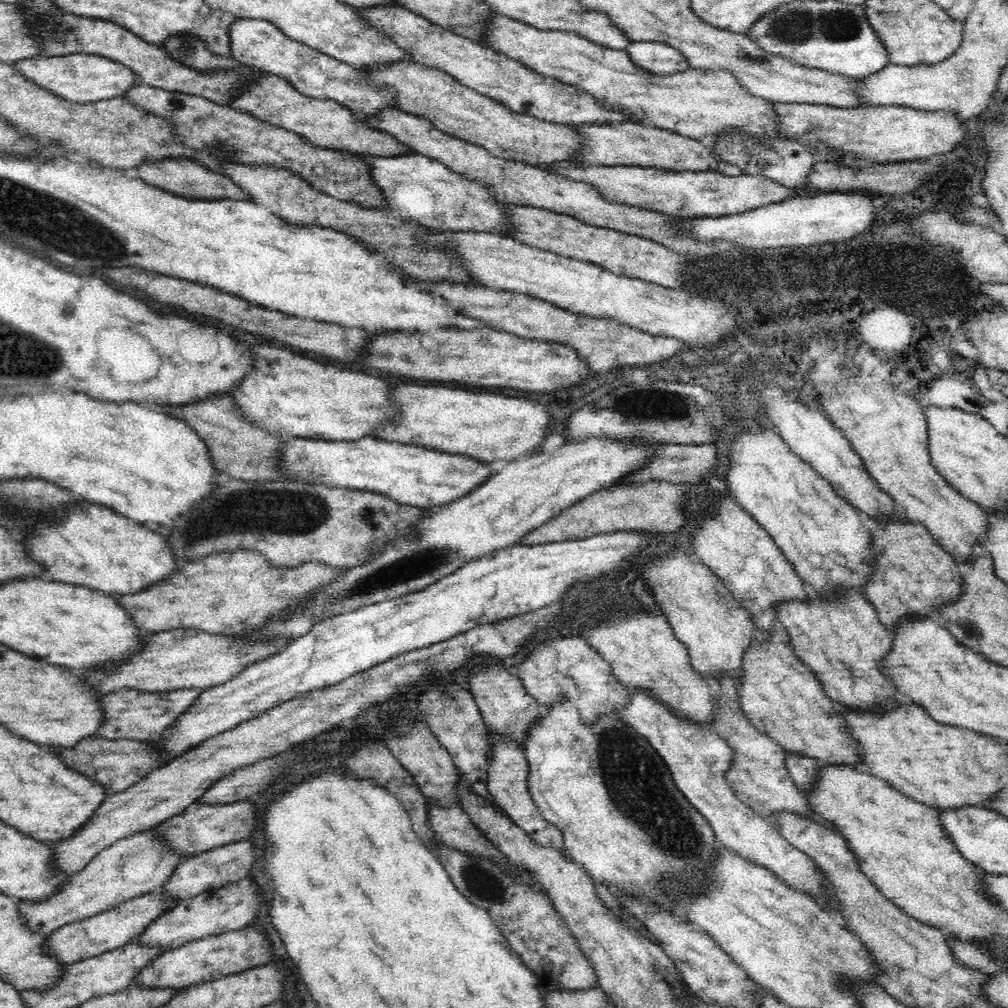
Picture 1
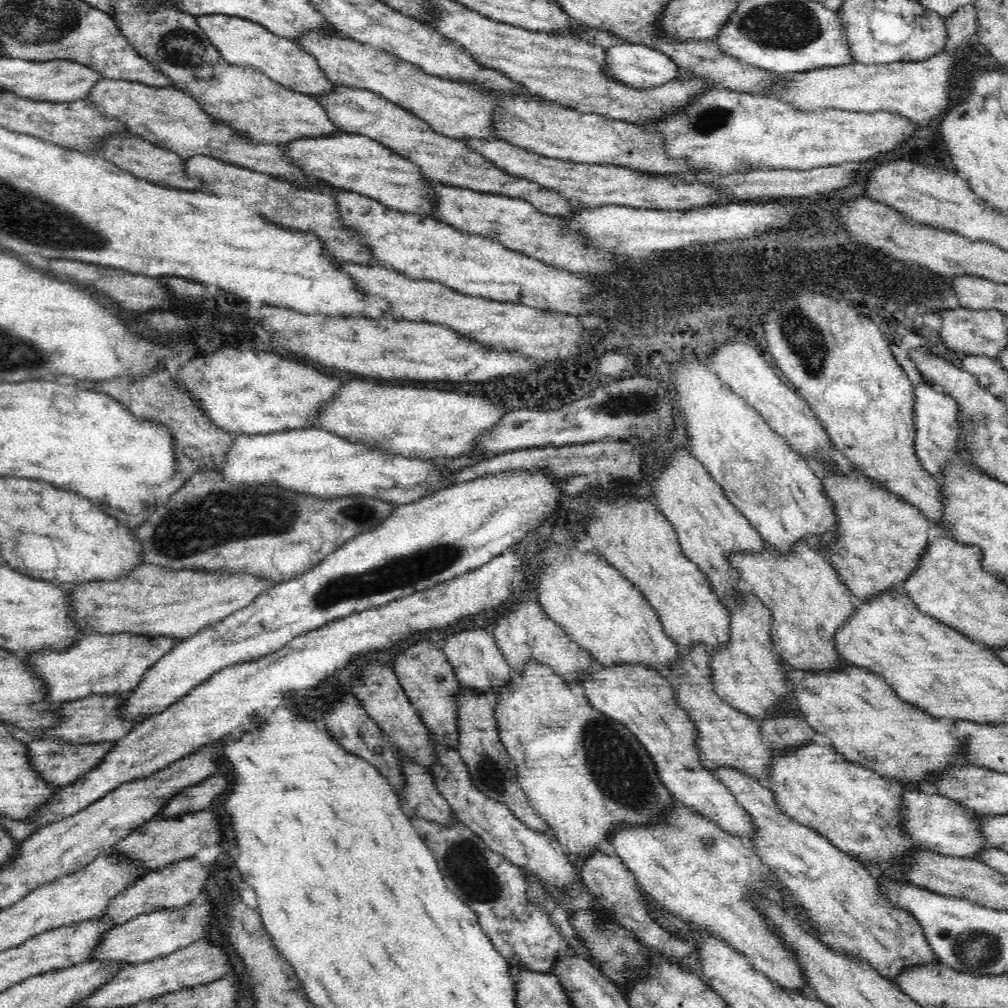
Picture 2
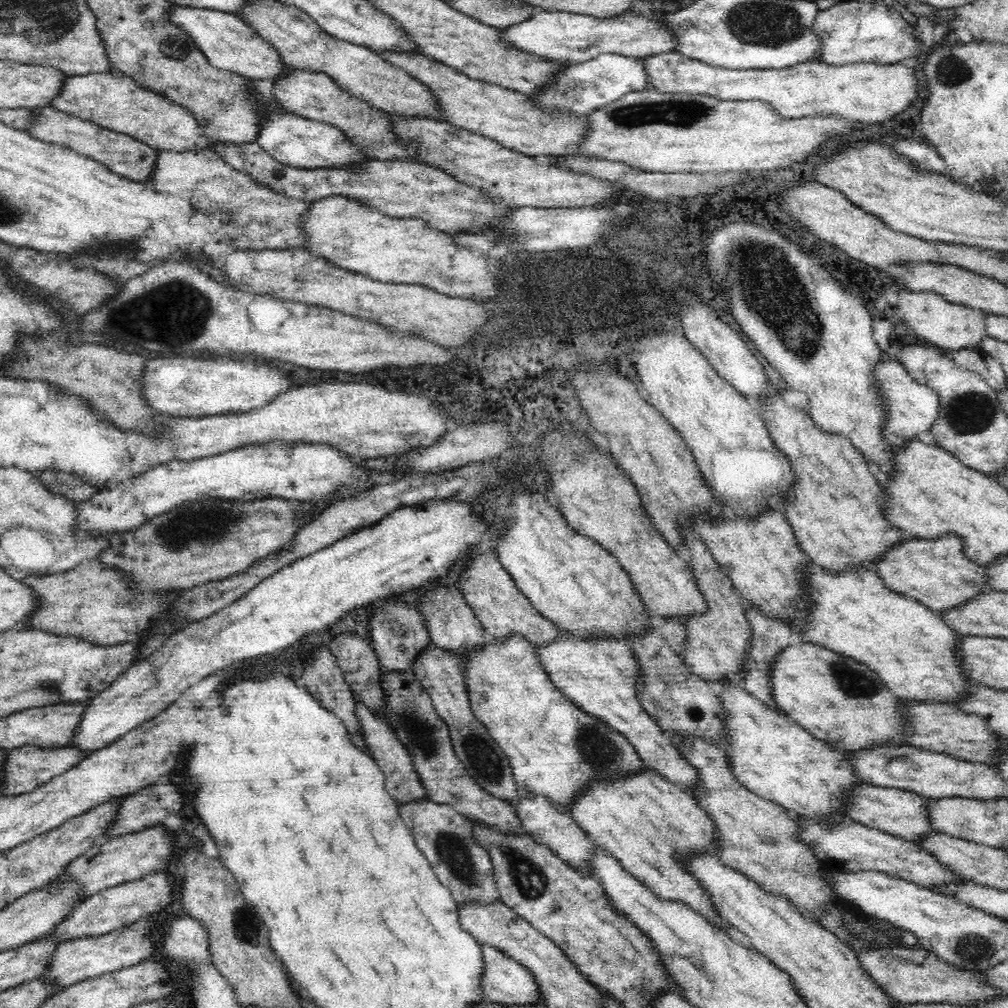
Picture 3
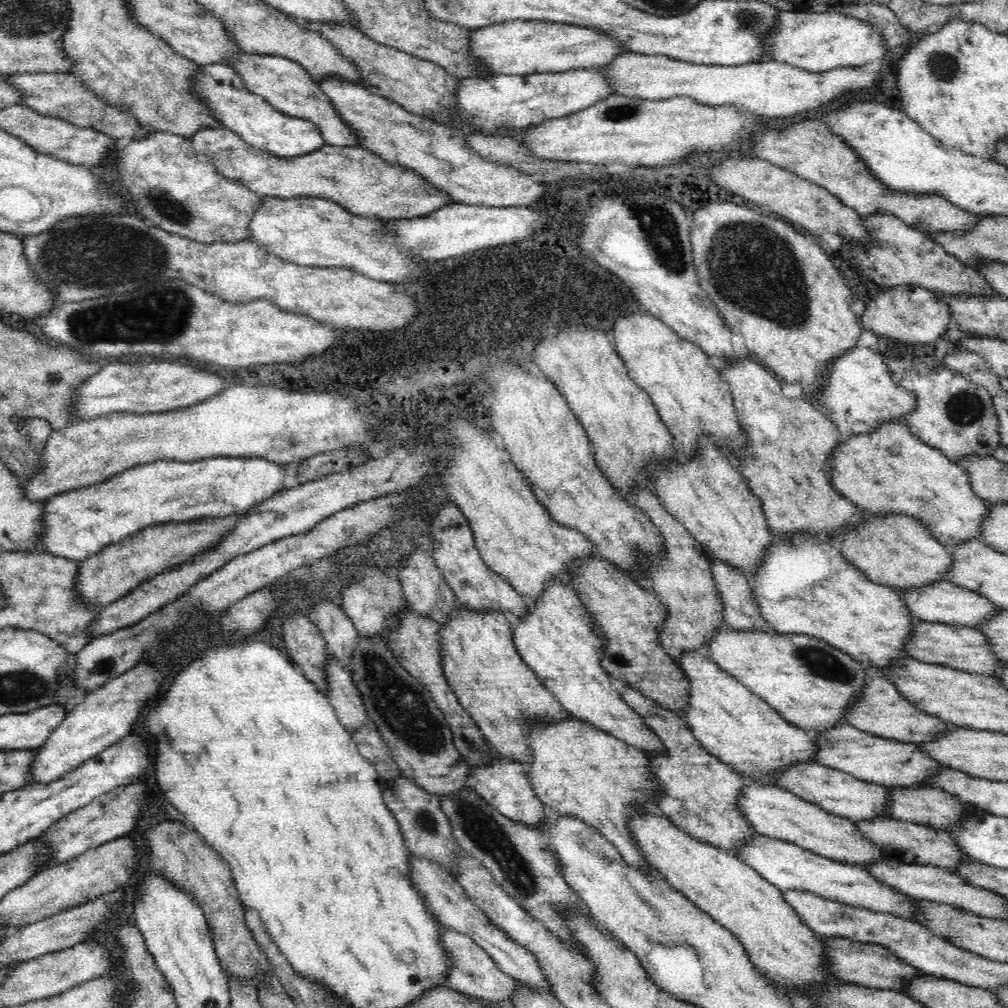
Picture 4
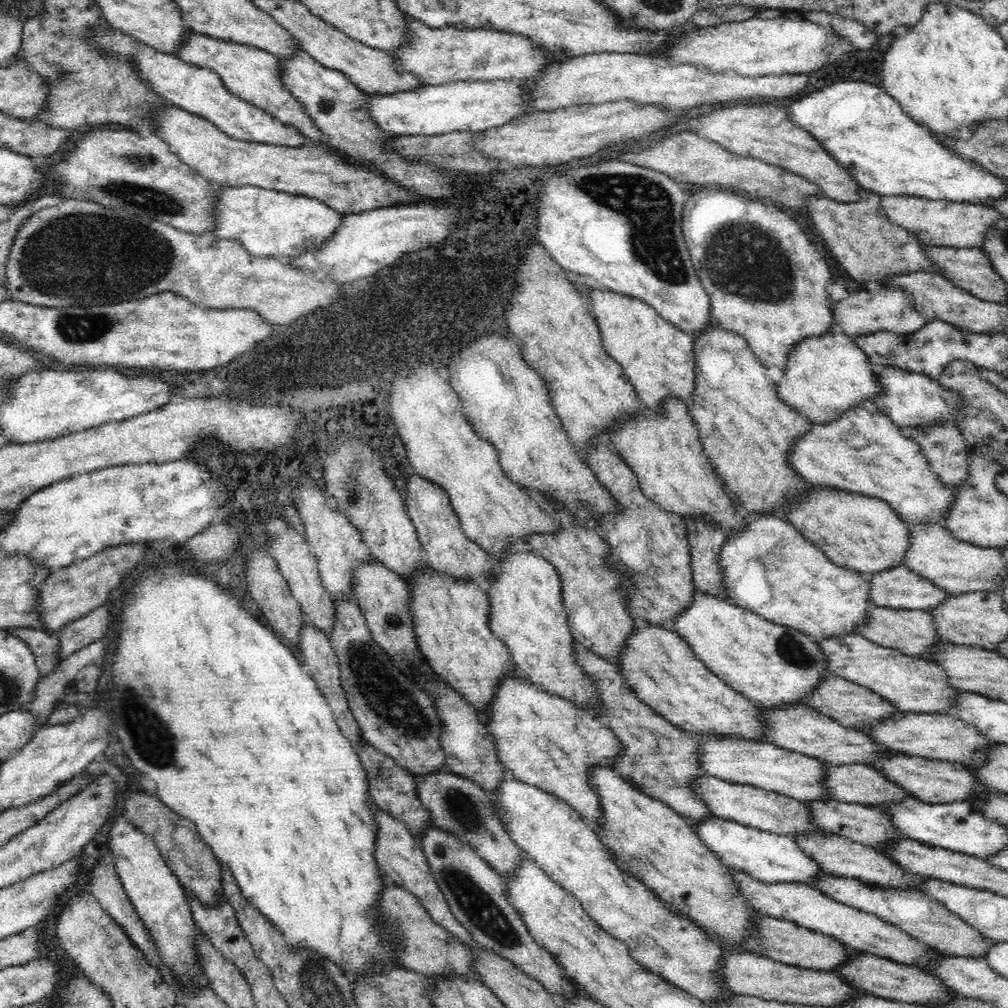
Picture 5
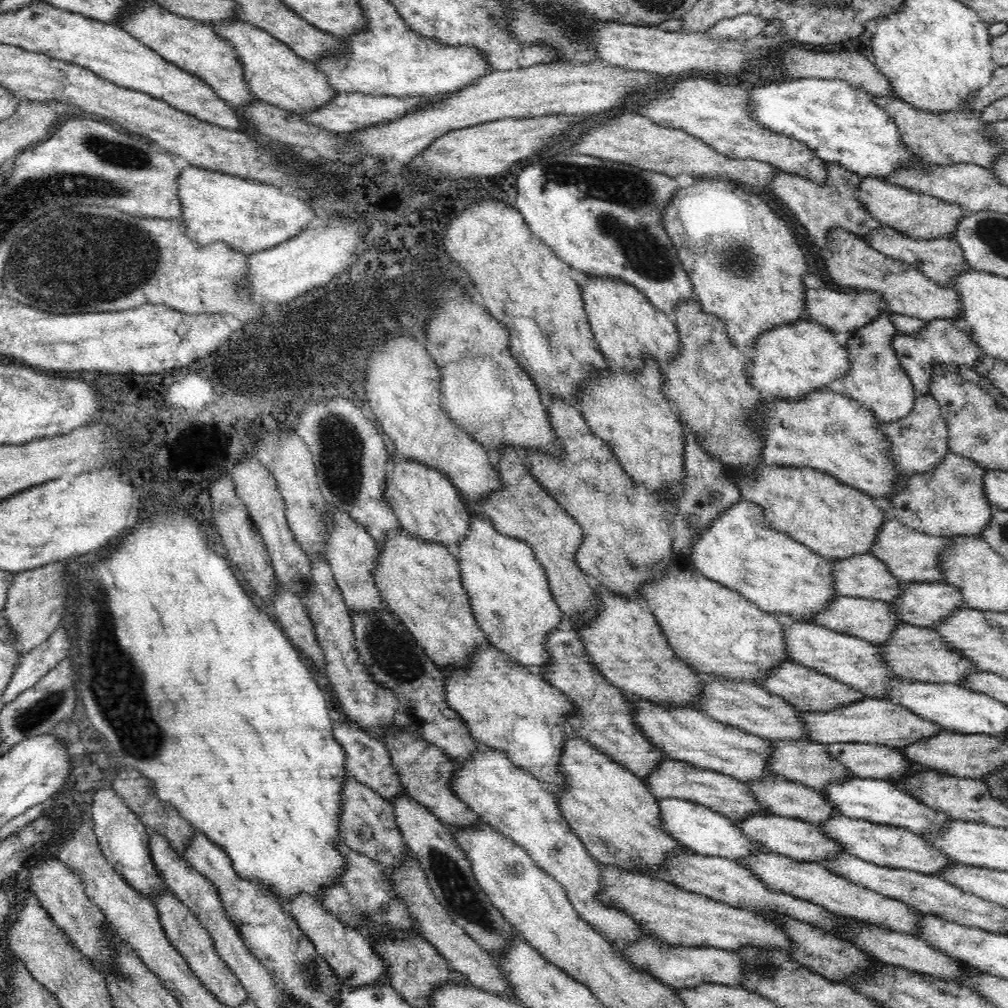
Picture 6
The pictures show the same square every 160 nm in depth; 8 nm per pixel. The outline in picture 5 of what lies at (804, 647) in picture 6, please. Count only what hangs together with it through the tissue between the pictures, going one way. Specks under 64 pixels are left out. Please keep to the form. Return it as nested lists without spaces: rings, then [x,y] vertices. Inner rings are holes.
[[[845,633],[816,641],[824,655],[827,672],[869,688],[899,711],[948,715],[948,704],[959,689],[946,685],[946,673],[938,665],[899,650],[883,647],[857,633]]]

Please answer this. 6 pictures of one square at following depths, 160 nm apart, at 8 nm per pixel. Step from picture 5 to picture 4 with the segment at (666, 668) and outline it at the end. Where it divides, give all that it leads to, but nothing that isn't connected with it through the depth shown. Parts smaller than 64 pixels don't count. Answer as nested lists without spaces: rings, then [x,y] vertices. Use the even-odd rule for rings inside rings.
[[[684,650],[678,656],[672,657],[676,665],[684,671],[684,677],[688,679],[688,704],[680,710],[680,717],[686,718],[686,727],[692,731],[696,741],[710,752],[716,755],[722,762],[730,765],[741,774],[749,774],[754,781],[766,784],[766,776],[774,770],[792,764],[792,762],[804,762],[814,760],[814,743],[804,729],[784,720],[766,701],[757,697],[750,689],[746,688],[736,678],[730,676],[706,655],[704,651]]]

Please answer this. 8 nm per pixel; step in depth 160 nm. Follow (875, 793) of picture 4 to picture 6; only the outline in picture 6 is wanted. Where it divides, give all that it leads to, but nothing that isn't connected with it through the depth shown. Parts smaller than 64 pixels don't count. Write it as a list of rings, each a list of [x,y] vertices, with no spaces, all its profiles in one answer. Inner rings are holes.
[[[624,694],[624,699],[630,703],[634,725],[666,757],[689,762],[698,768],[715,770],[741,782],[770,774],[766,758],[772,750],[772,741],[718,722],[691,705],[661,704],[635,694]]]

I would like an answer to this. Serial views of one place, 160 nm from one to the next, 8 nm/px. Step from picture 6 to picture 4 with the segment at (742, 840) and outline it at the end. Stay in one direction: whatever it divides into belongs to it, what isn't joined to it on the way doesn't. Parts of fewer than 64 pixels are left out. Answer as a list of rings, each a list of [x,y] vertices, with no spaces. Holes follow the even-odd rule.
[[[756,833],[730,851],[739,860],[750,866],[758,876],[784,890],[805,890],[817,896],[850,904],[854,907],[865,907],[876,912],[894,914],[896,917],[910,919],[913,916],[913,904],[907,894],[892,889],[872,877],[866,870],[854,865],[847,865],[820,856],[810,850],[788,843],[784,840],[769,838]]]

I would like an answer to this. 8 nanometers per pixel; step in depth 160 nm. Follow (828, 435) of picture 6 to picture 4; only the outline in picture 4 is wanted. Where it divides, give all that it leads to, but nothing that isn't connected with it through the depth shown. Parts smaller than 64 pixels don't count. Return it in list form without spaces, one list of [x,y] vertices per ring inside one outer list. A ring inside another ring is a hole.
[[[885,421],[882,422],[878,427],[873,427],[874,430],[869,431],[865,434],[856,434],[848,439],[838,440],[838,446],[826,456],[826,461],[828,461],[828,483],[833,486],[841,497],[846,498],[853,505],[856,505],[861,511],[868,510],[872,514],[890,514],[890,512],[897,512],[898,514],[905,514],[908,517],[916,519],[918,522],[922,523],[924,527],[928,527],[931,530],[931,535],[937,541],[940,541],[943,545],[956,546],[964,540],[970,540],[970,538],[978,538],[980,531],[980,522],[984,520],[984,514],[986,514],[987,502],[982,498],[979,498],[974,494],[970,486],[970,481],[968,481],[968,475],[964,473],[964,469],[960,465],[953,463],[949,457],[944,456],[942,451],[931,447],[930,445],[924,444],[916,436],[913,436],[909,429],[905,426],[904,423],[896,421]]]

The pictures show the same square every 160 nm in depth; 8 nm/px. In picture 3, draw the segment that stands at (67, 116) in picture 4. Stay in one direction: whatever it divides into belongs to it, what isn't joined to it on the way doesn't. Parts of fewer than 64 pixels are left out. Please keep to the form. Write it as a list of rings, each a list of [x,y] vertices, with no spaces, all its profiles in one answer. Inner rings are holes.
[[[112,73],[65,75],[56,98],[50,100],[54,109],[93,122],[105,129],[127,134],[152,149],[188,151],[210,149],[213,140],[204,137],[198,121],[188,109],[168,101],[158,93],[140,87],[136,81]]]

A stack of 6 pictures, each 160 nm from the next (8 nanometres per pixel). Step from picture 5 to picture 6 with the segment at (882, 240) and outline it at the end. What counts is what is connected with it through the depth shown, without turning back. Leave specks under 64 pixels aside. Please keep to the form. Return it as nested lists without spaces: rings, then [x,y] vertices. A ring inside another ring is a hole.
[[[823,162],[826,182],[814,182],[795,172],[778,171],[776,174],[772,174],[772,180],[768,182],[771,196],[779,198],[788,206],[796,220],[806,228],[808,236],[817,246],[826,246],[828,230],[834,226],[839,226],[839,228],[858,237],[864,236],[874,228],[882,228],[882,225],[854,199],[854,190],[858,188],[858,182],[860,182],[859,174],[840,166],[838,163]]]

